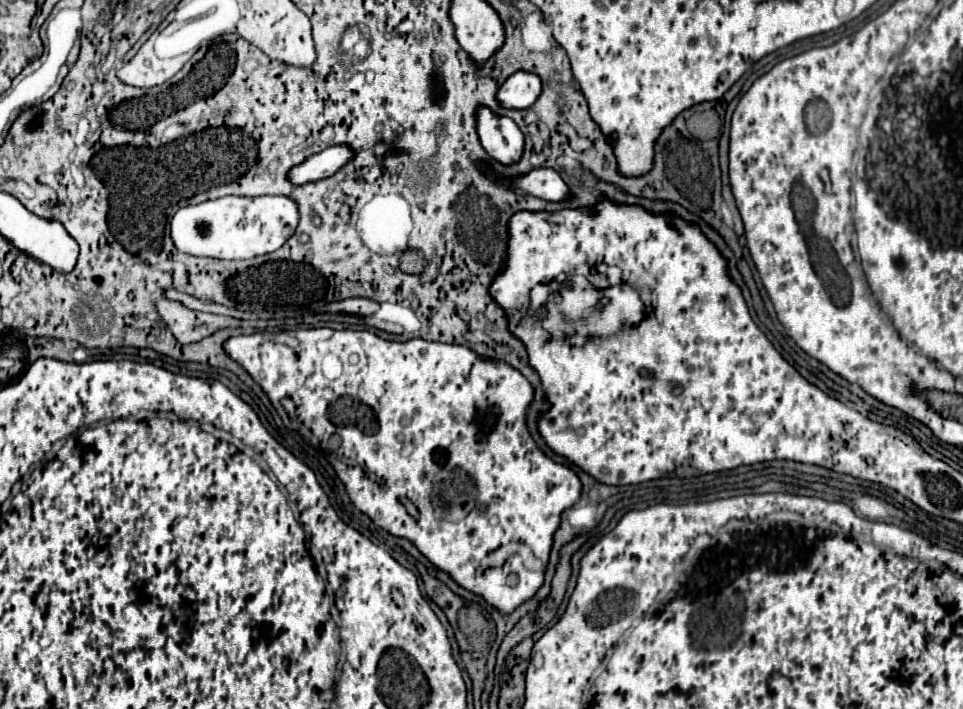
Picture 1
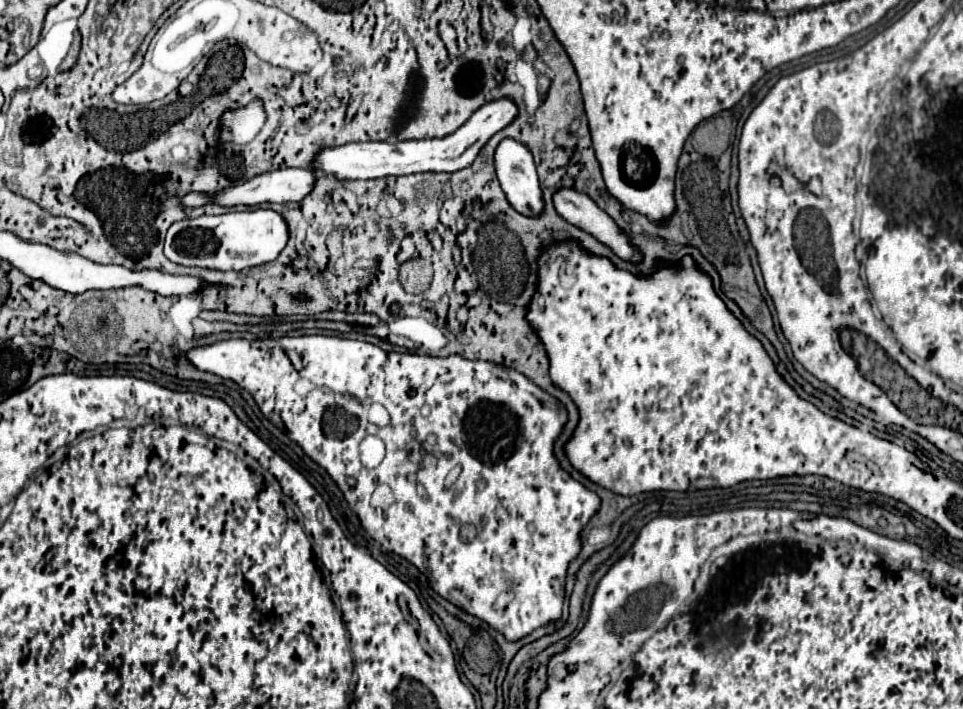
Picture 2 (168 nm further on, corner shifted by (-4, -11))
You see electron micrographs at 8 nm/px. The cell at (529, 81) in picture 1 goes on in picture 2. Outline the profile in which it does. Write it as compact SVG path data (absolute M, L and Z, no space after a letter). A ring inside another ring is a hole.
M502 98L484 104L478 108L466 124L462 124L454 134L432 140L396 140L396 142L350 142L344 146L322 148L318 156L314 156L310 168L318 170L326 176L336 176L338 180L368 180L382 176L402 176L416 172L458 172L468 168L482 146L504 126L508 126L518 114L518 108L512 100Z

